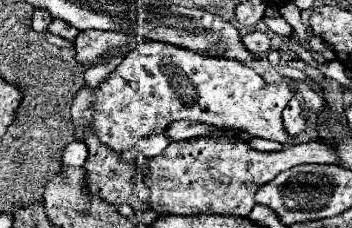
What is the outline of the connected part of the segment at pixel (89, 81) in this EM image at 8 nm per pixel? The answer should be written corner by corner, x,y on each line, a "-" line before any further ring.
113,57
113,59
107,59
105,63
97,63
93,67
89,67
85,71
85,85
91,89
91,91
97,91
99,85
103,81
107,81
107,77
113,73
113,69
123,61
123,57

